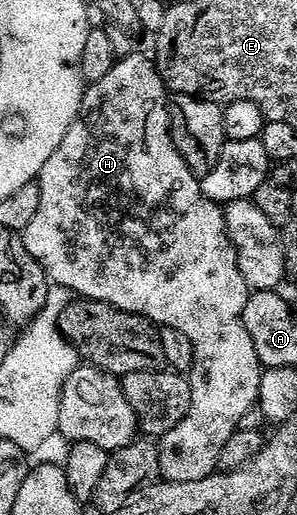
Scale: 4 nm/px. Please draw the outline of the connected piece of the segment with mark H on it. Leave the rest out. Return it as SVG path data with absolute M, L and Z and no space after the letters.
M131 53L112 65L100 81L89 84L82 92L82 104L78 115L72 121L68 133L56 145L52 157L44 161L36 180L40 189L40 205L32 221L28 221L26 228L20 232L21 246L26 248L26 253L34 259L34 262L42 266L43 276L70 291L75 291L75 296L87 301L110 303L117 311L129 311L138 317L145 317L149 322L159 328L171 327L180 329L188 341L192 341L194 350L194 363L190 366L188 378L190 381L190 404L188 413L168 433L164 433L157 440L158 452L160 453L160 476L168 483L183 483L184 481L200 481L204 477L215 474L218 467L218 458L226 443L235 438L234 430L238 422L249 413L258 402L258 390L260 389L260 377L264 370L262 362L258 359L256 345L252 345L252 337L248 337L248 329L244 329L242 310L252 294L252 288L244 281L244 277L238 268L238 251L234 248L234 240L230 238L228 224L222 216L223 208L213 203L202 191L199 176L194 175L188 169L188 165L176 149L176 145L170 136L170 109L168 106L168 92L164 81L160 77L158 68L153 58L145 59L139 53Z

